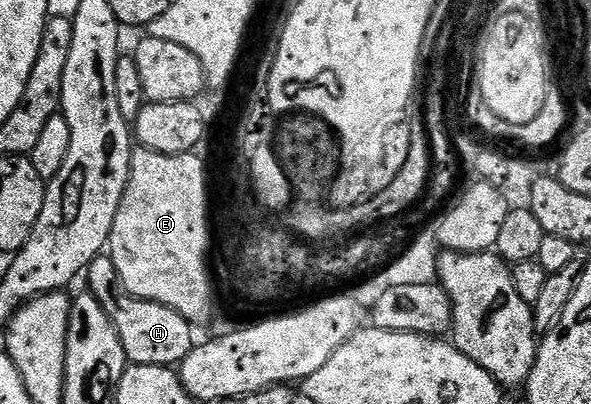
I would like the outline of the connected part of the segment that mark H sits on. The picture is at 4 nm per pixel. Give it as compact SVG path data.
M107 254L97 256L96 261L86 270L88 276L87 291L106 310L112 320L112 325L118 330L118 338L124 347L124 353L132 364L146 366L179 365L181 360L190 354L194 346L192 340L193 325L188 323L182 314L170 310L161 304L151 304L148 300L139 300L137 296L130 296L118 287L116 268L112 265L112 257Z

